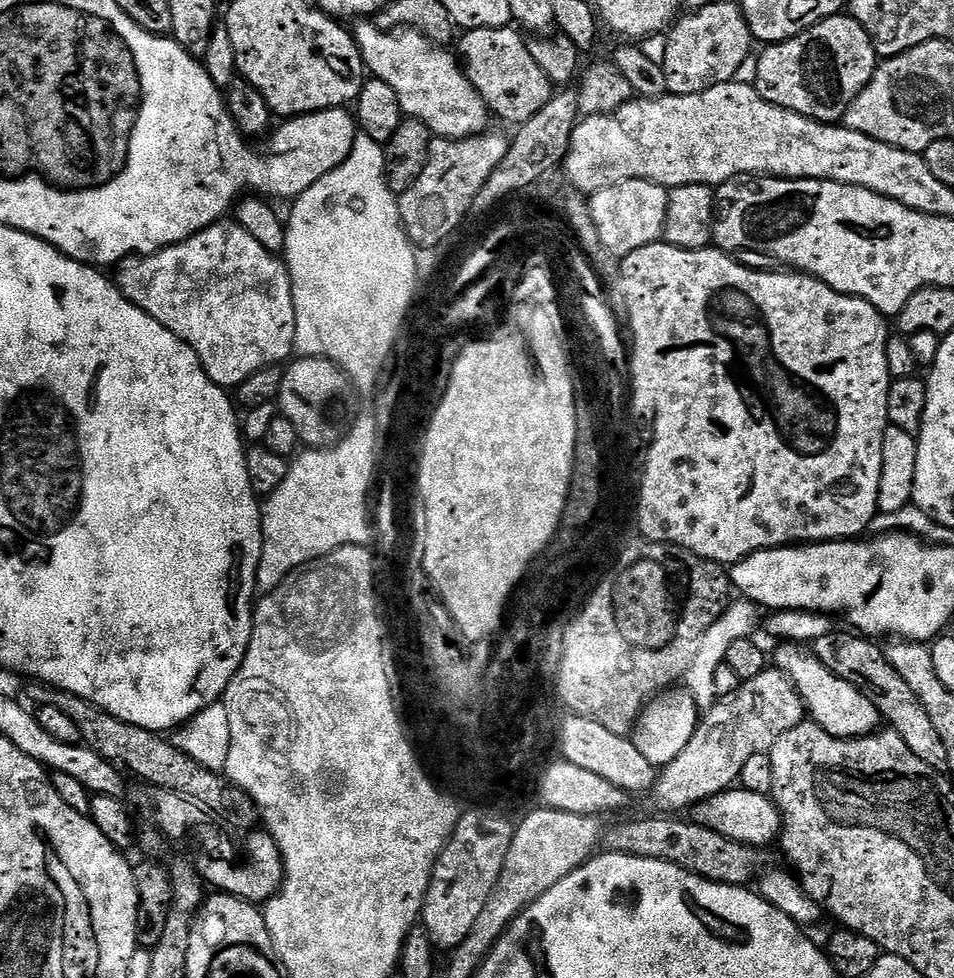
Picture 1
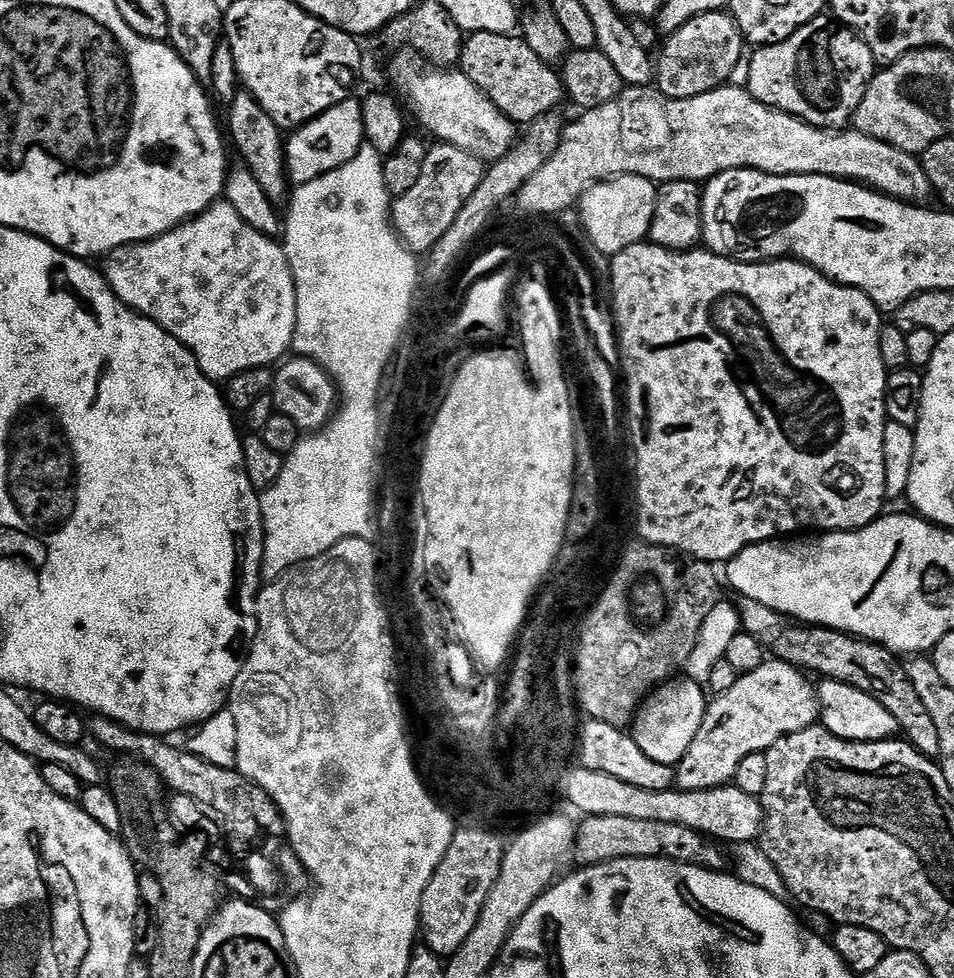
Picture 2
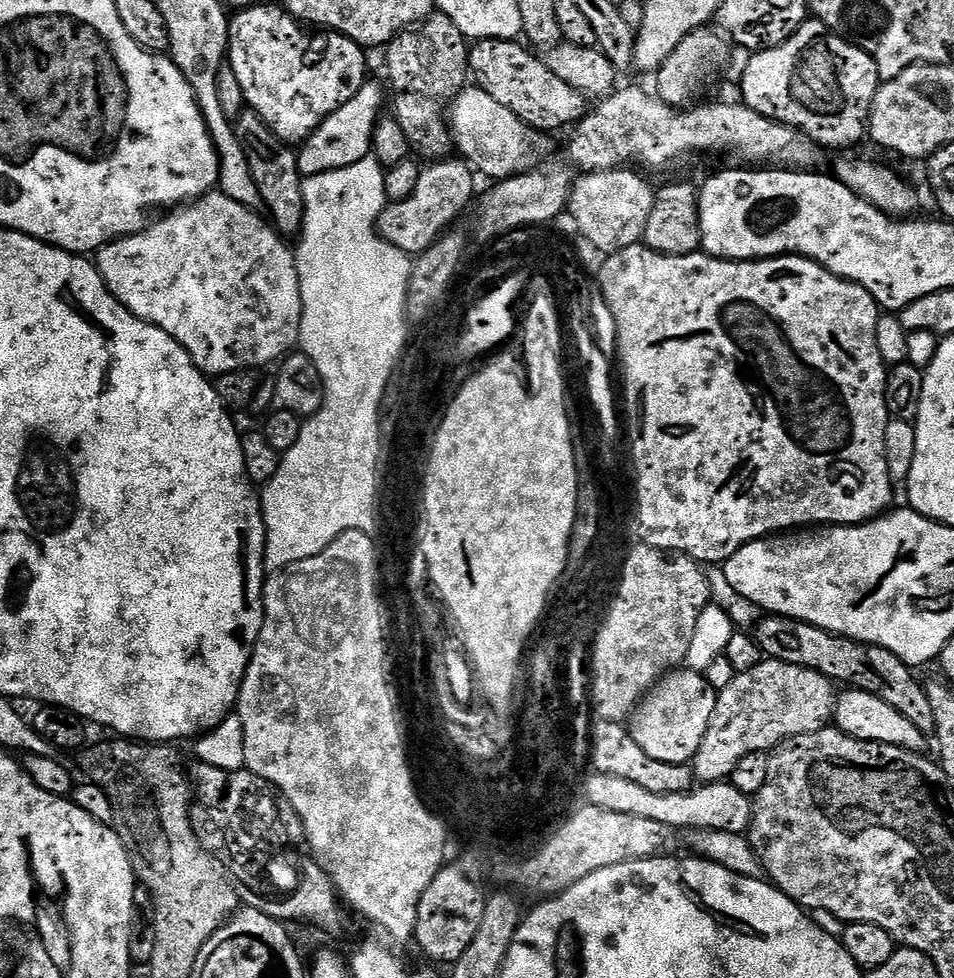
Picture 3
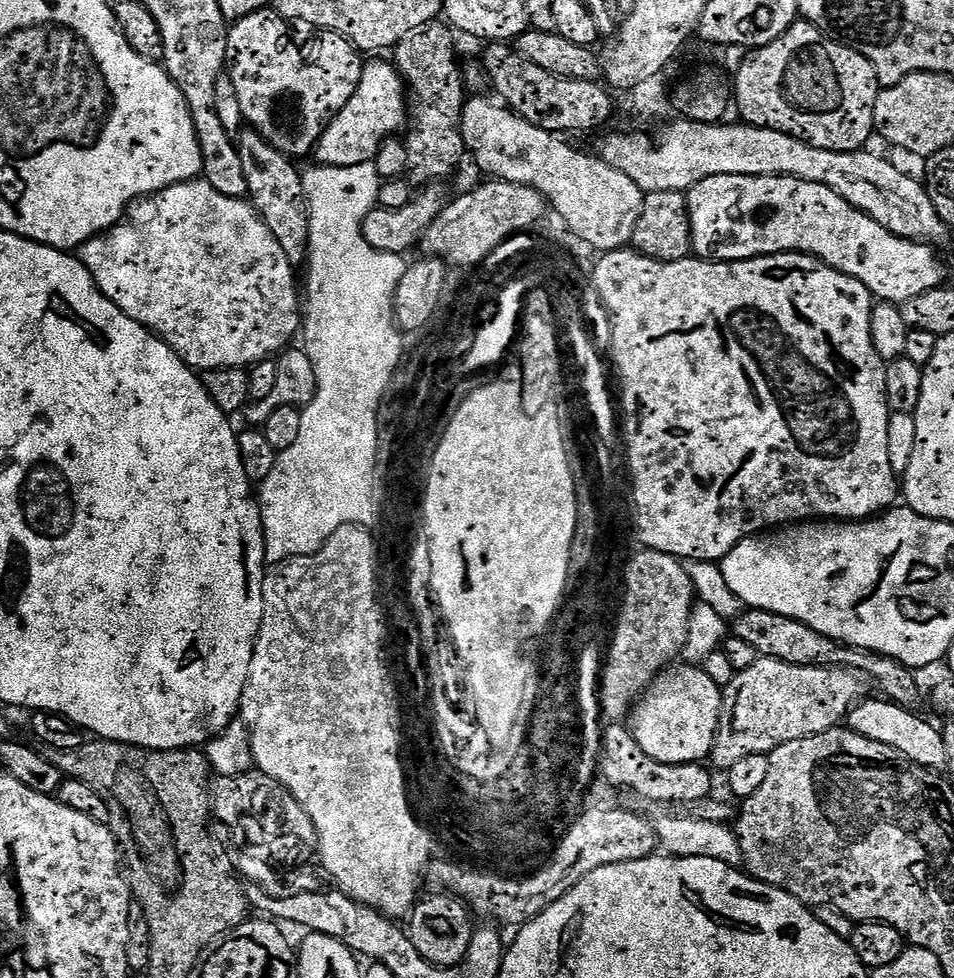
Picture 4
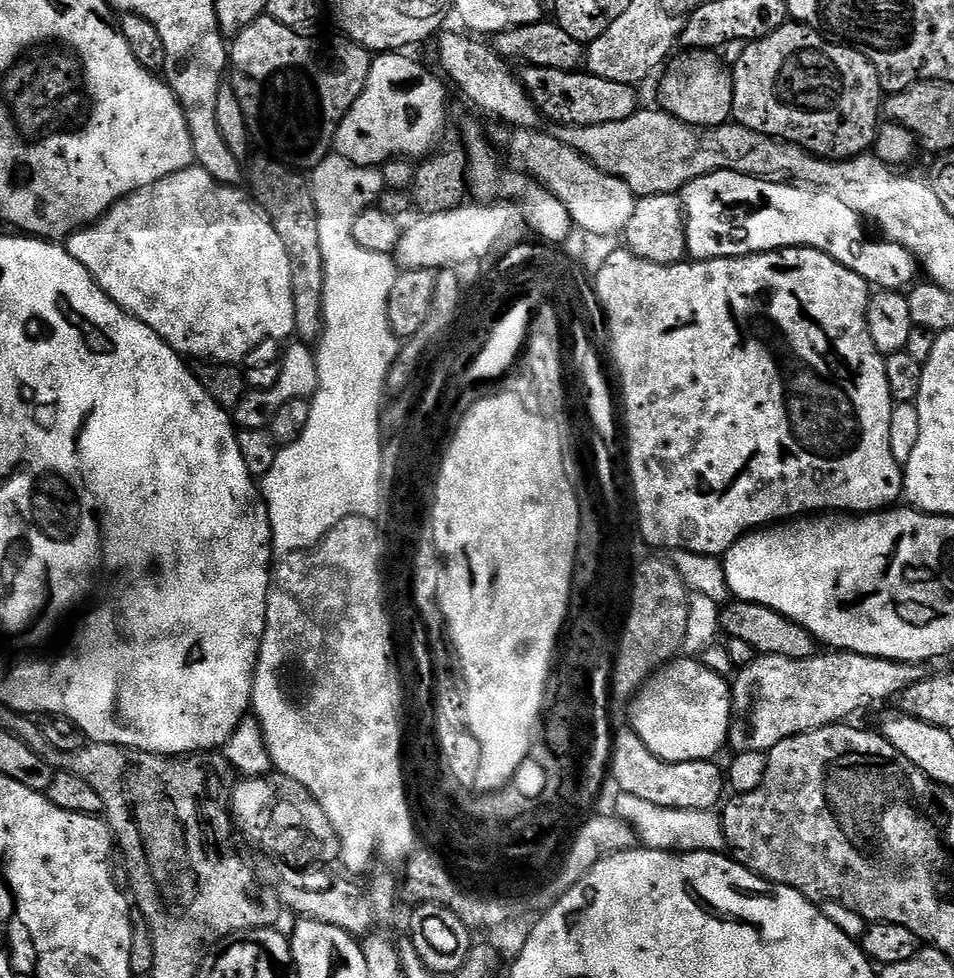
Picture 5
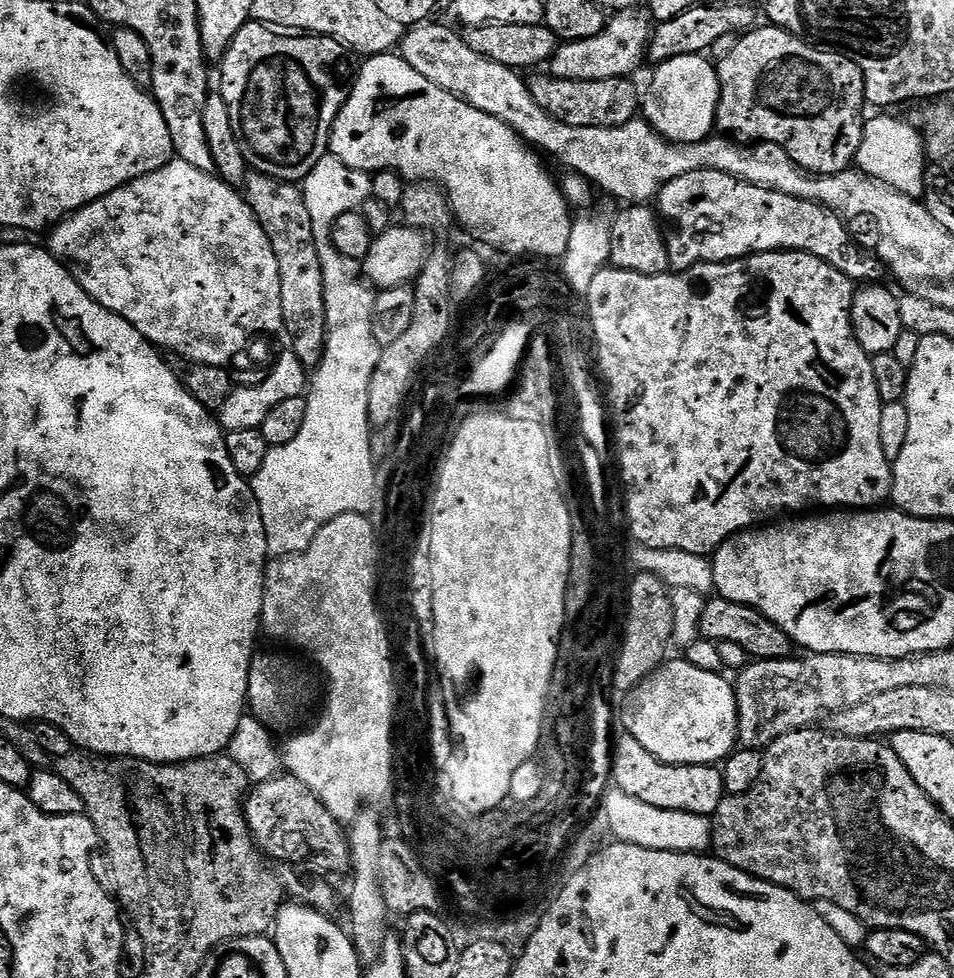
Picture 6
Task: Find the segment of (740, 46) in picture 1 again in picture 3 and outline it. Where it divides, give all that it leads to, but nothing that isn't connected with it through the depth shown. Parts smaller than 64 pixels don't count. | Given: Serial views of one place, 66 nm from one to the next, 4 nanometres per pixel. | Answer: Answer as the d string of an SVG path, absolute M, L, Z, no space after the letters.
M705 26L686 34L686 38L678 42L674 54L670 54L670 58L666 58L666 62L662 62L660 69L654 73L655 95L659 96L662 102L666 102L671 108L677 110L699 101L701 99L699 96L723 74L724 67L727 66L728 59L732 56L732 51L734 48L729 37L715 27Z

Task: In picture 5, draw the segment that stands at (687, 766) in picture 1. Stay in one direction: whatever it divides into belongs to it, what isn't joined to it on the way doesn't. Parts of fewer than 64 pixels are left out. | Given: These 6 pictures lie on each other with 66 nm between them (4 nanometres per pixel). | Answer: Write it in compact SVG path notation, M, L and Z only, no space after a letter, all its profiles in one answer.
M828 650L808 660L757 655L731 681L732 721L728 744L733 753L769 752L778 742L810 730L847 721L863 708L899 697L905 688L925 679L920 664L883 660L857 652Z

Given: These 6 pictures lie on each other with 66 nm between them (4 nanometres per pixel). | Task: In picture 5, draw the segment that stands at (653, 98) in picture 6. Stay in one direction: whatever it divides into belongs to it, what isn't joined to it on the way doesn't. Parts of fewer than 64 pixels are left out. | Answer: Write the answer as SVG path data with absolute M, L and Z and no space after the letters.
M688 50L683 54L681 60L673 59L663 69L659 107L683 124L693 124L695 128L716 128L729 123L734 102L732 68L720 61L721 53L716 50Z

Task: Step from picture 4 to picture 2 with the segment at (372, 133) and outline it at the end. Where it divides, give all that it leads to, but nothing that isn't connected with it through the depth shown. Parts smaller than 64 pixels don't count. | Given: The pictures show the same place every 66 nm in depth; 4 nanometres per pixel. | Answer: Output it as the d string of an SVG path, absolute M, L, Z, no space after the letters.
M356 98L346 99L338 106L323 112L316 120L295 129L287 137L284 154L288 179L296 186L314 182L314 178L322 178L322 174L330 174L330 170L346 166L346 162L350 162L350 158L358 154L365 142L361 101Z

